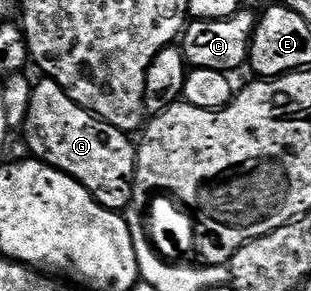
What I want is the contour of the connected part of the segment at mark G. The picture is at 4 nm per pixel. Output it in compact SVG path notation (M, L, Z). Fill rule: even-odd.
M47 77L32 89L30 109L22 134L33 156L54 169L74 177L102 206L126 212L133 206L132 187L136 183L136 148L125 132L114 129L104 119L92 115Z

